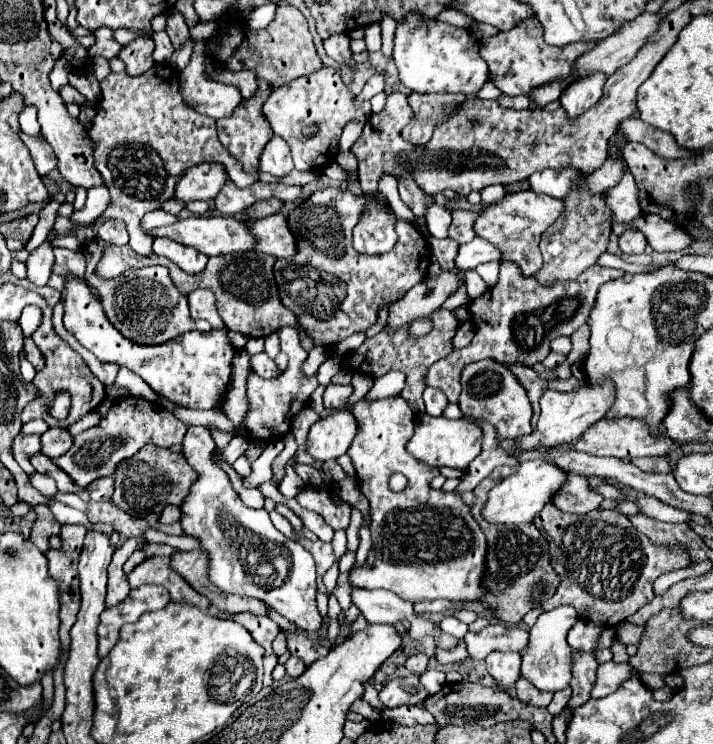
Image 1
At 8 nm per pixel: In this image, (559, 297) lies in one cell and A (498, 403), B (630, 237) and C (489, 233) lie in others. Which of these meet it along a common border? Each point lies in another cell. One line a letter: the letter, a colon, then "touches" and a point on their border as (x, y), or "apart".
A: touches (472, 362)
B: apart
C: touches (518, 267)

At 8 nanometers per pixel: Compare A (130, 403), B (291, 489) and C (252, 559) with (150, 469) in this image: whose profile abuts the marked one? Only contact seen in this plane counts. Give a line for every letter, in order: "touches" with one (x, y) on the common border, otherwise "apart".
A: touches (139, 450)
B: apart
C: touches (193, 481)

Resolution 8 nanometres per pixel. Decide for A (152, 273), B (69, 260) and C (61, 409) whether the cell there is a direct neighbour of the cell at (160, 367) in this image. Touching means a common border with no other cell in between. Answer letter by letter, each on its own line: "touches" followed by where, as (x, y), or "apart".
A: touches (138, 342)
B: touches (74, 275)
C: apart

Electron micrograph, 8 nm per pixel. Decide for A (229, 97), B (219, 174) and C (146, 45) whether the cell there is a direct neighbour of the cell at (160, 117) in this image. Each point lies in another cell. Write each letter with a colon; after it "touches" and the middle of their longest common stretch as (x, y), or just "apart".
A: touches (190, 106)
B: touches (198, 164)
C: touches (139, 75)

